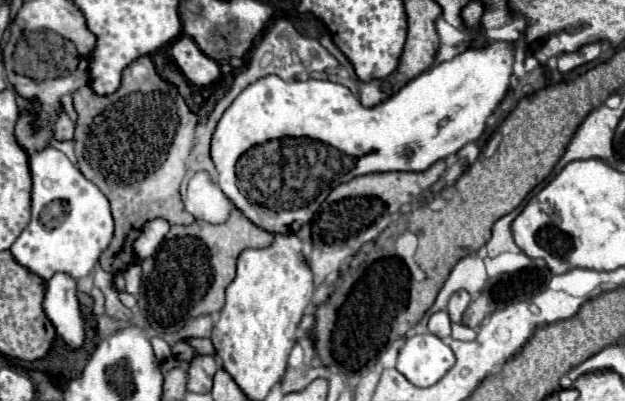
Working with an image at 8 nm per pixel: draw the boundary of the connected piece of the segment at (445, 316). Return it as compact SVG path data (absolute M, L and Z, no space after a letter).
M437 311L429 317L429 323L427 323L429 331L441 339L447 339L451 335L451 319L449 319L449 313L447 311Z

